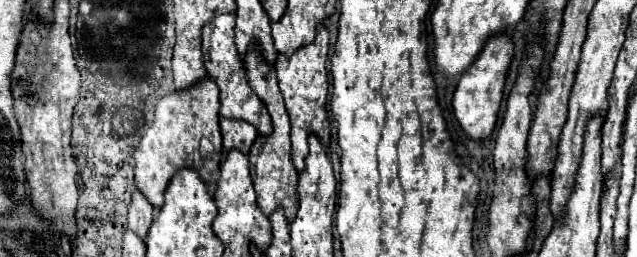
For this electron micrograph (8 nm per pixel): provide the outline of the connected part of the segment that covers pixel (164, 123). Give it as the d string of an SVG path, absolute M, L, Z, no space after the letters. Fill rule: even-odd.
M202 78L190 88L174 90L172 94L160 98L154 110L154 122L142 136L134 160L136 160L136 186L144 192L144 196L154 204L162 206L164 190L174 176L176 170L194 168L208 186L214 186L220 178L220 156L222 156L222 134L218 126L220 118L220 100L218 100L218 84L210 78ZM208 136L214 142L214 154L208 160L200 156L200 140Z

